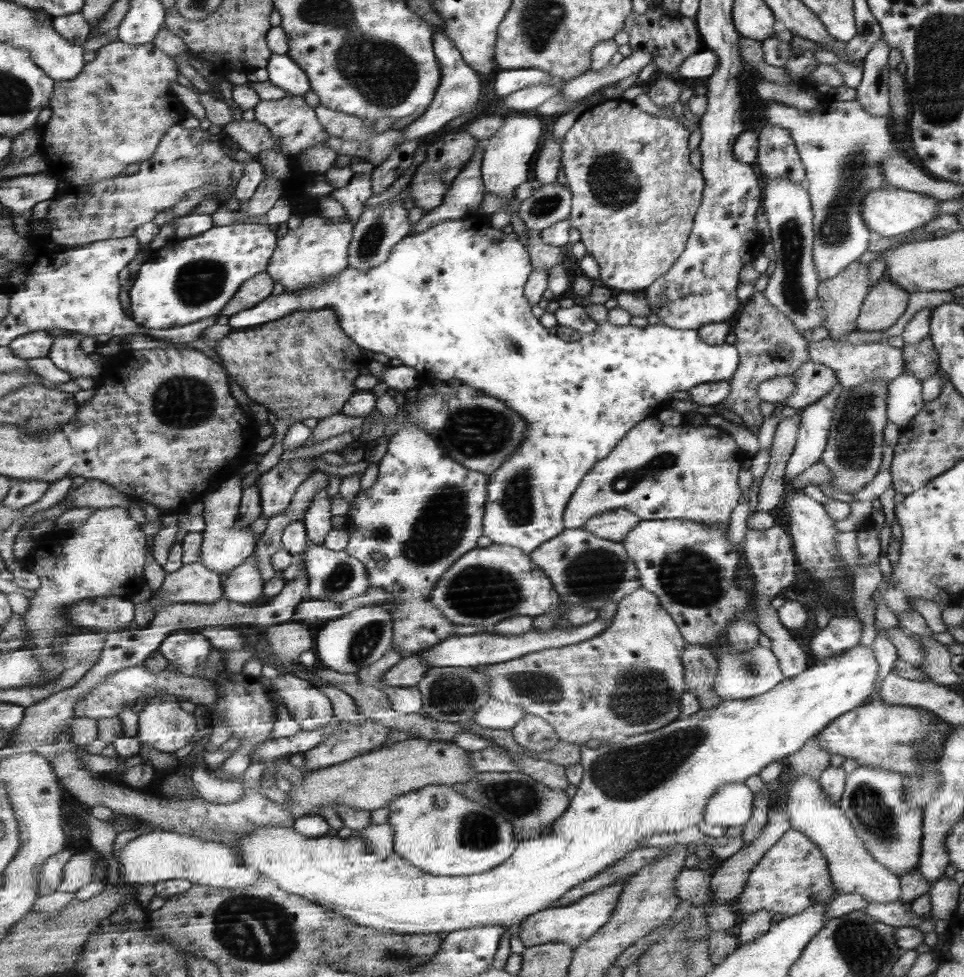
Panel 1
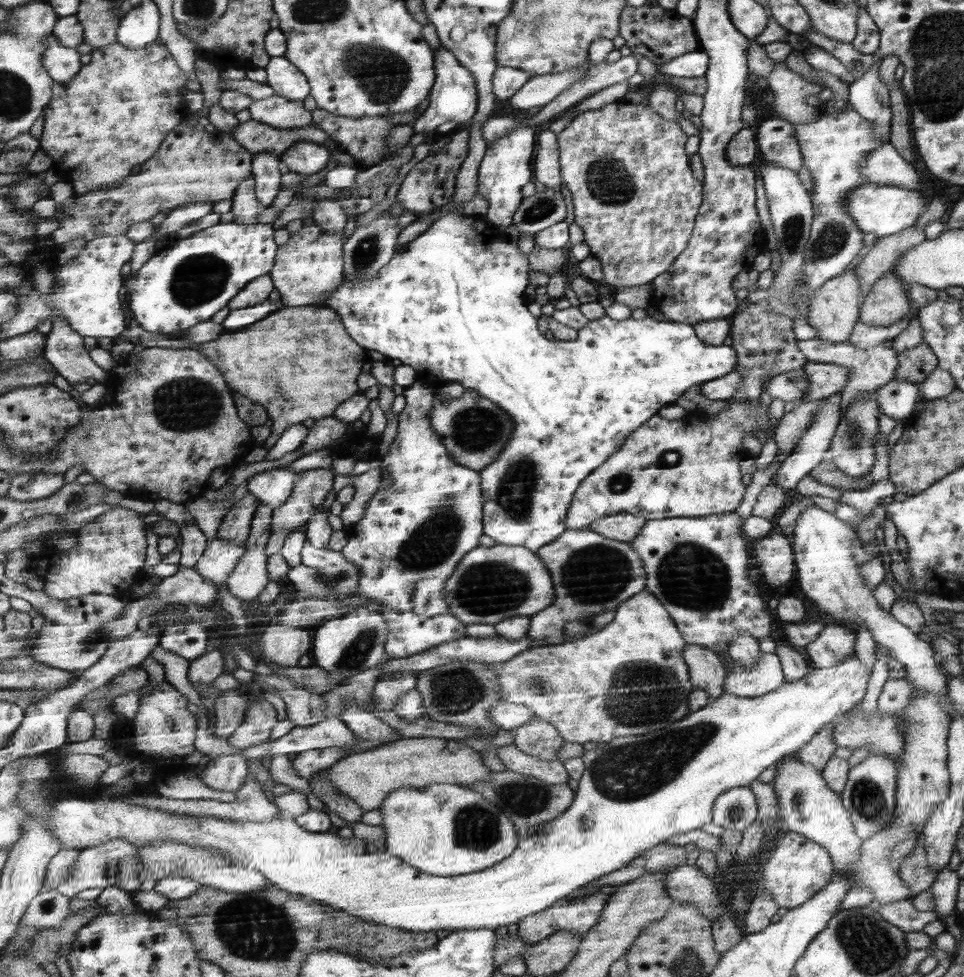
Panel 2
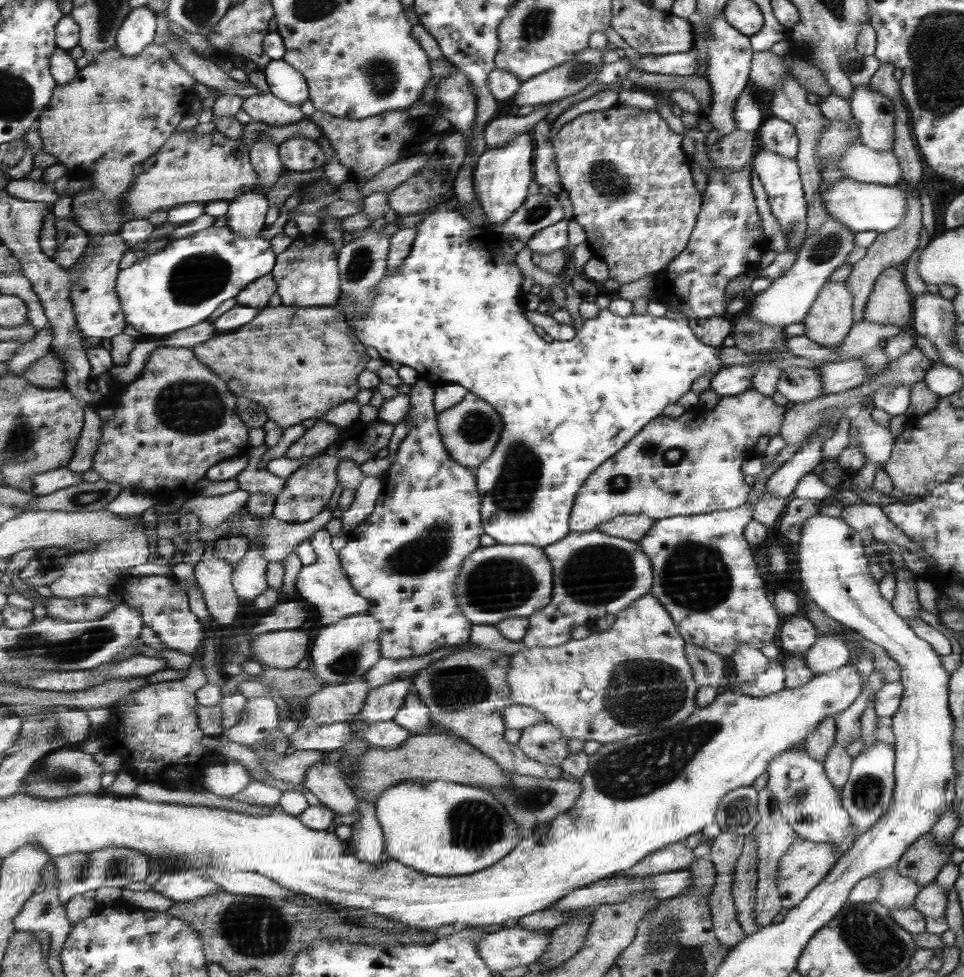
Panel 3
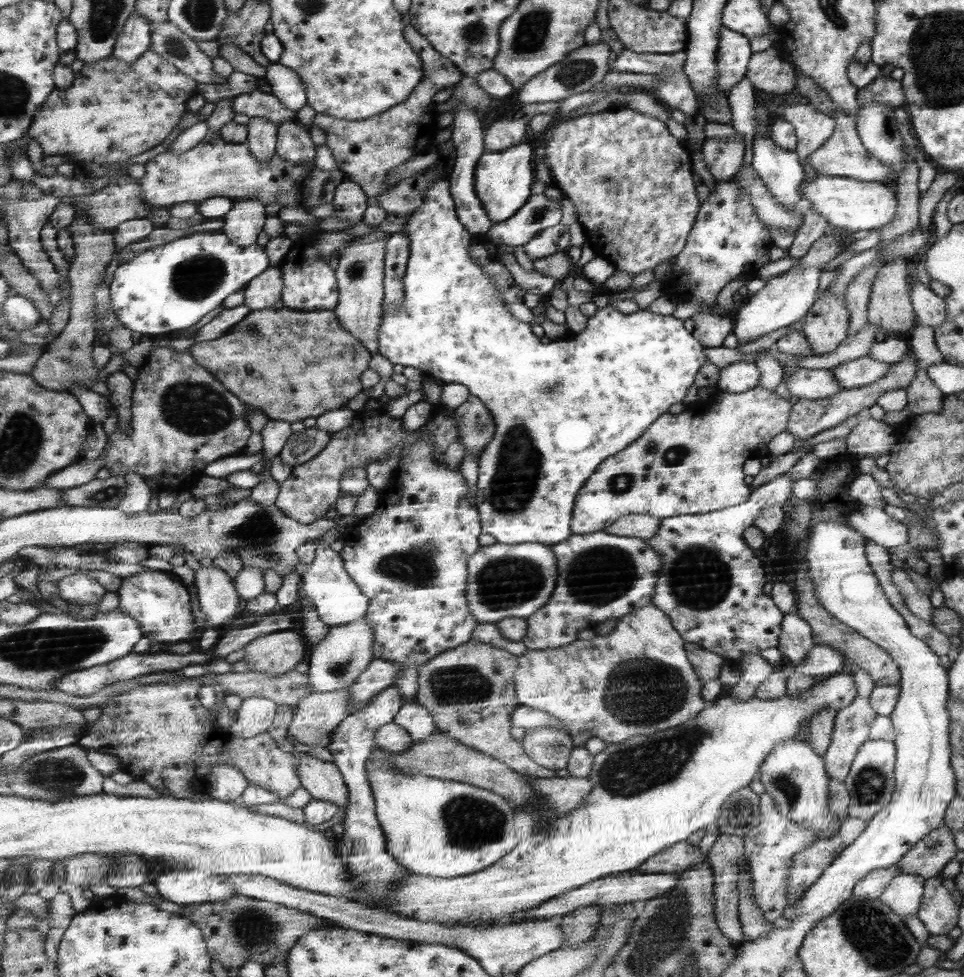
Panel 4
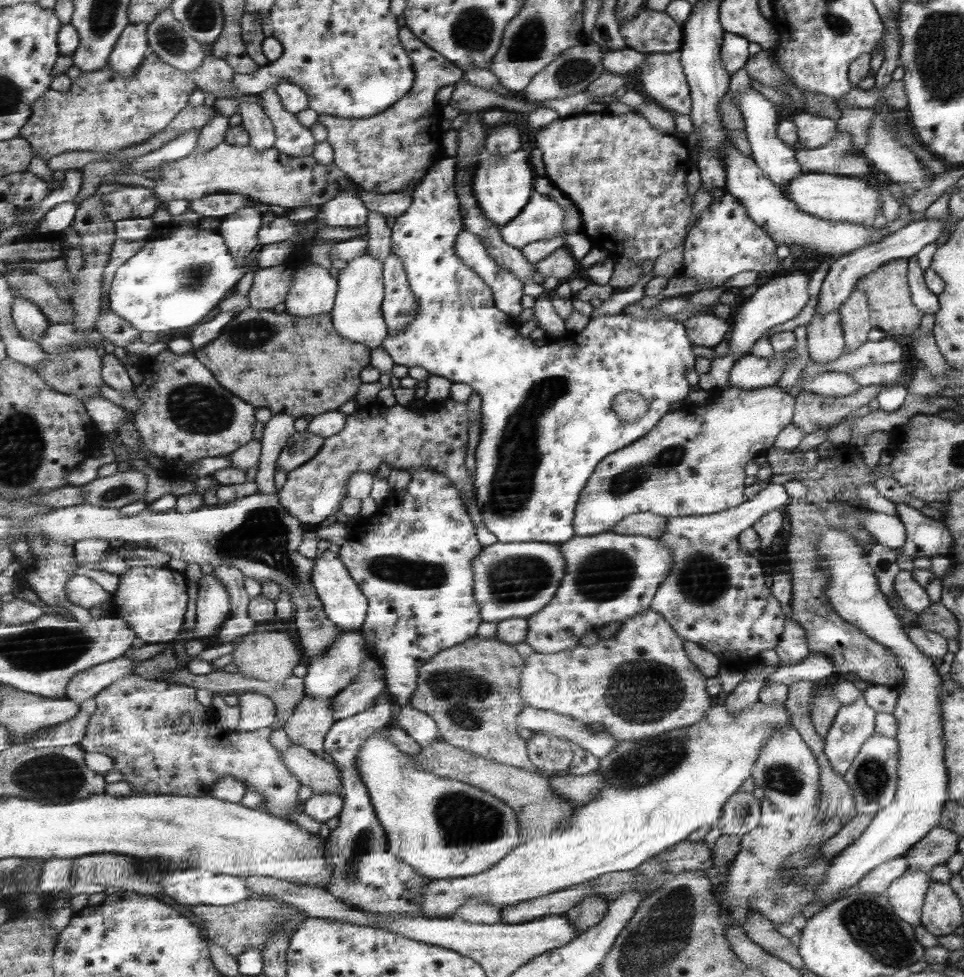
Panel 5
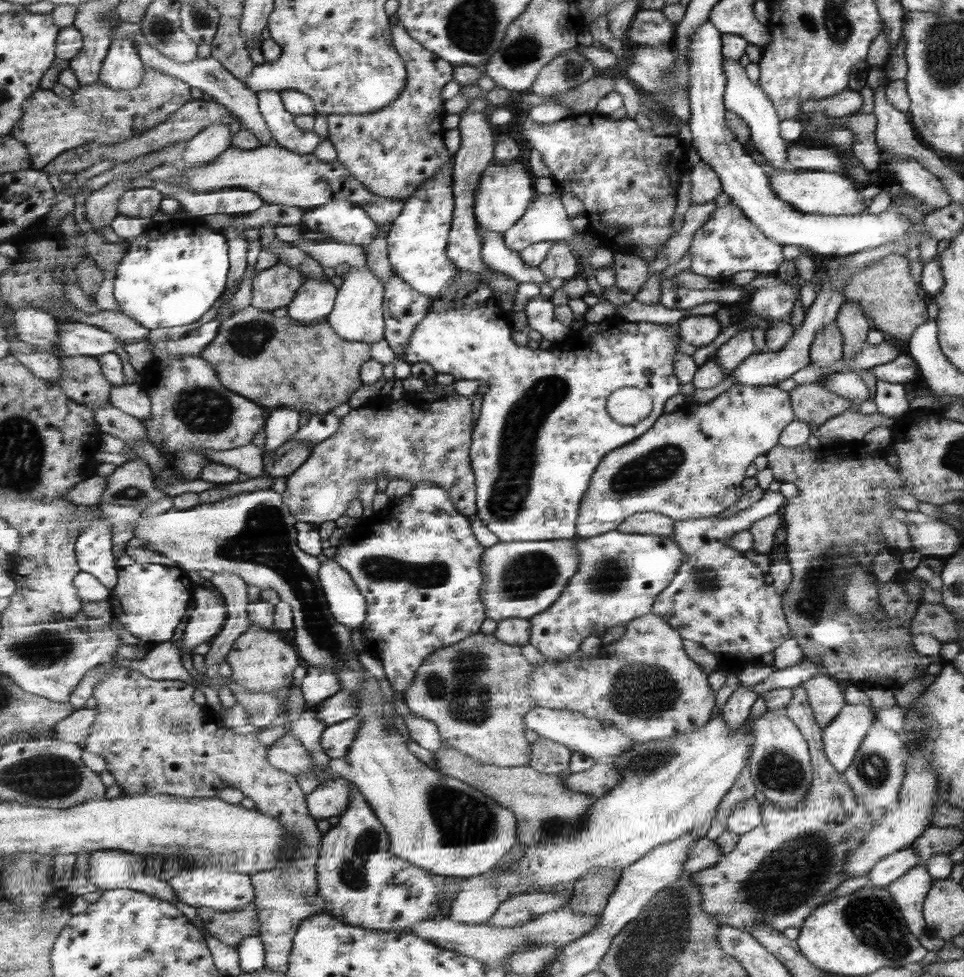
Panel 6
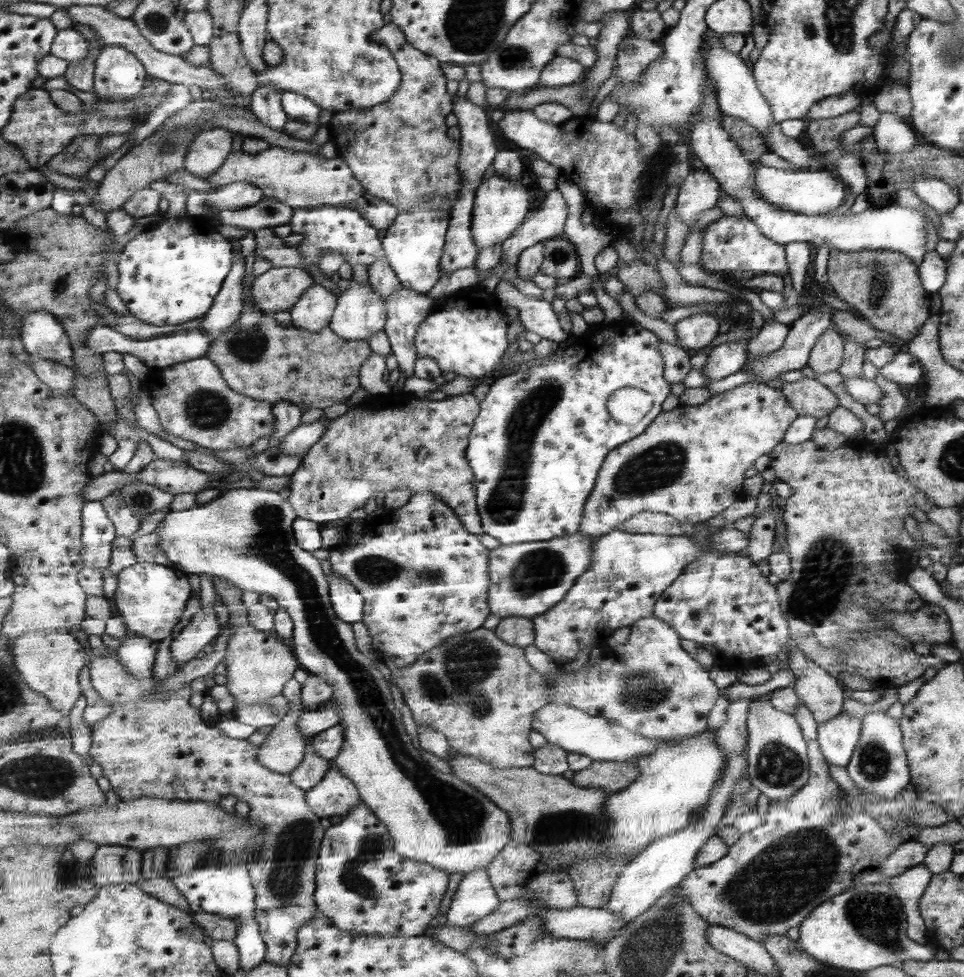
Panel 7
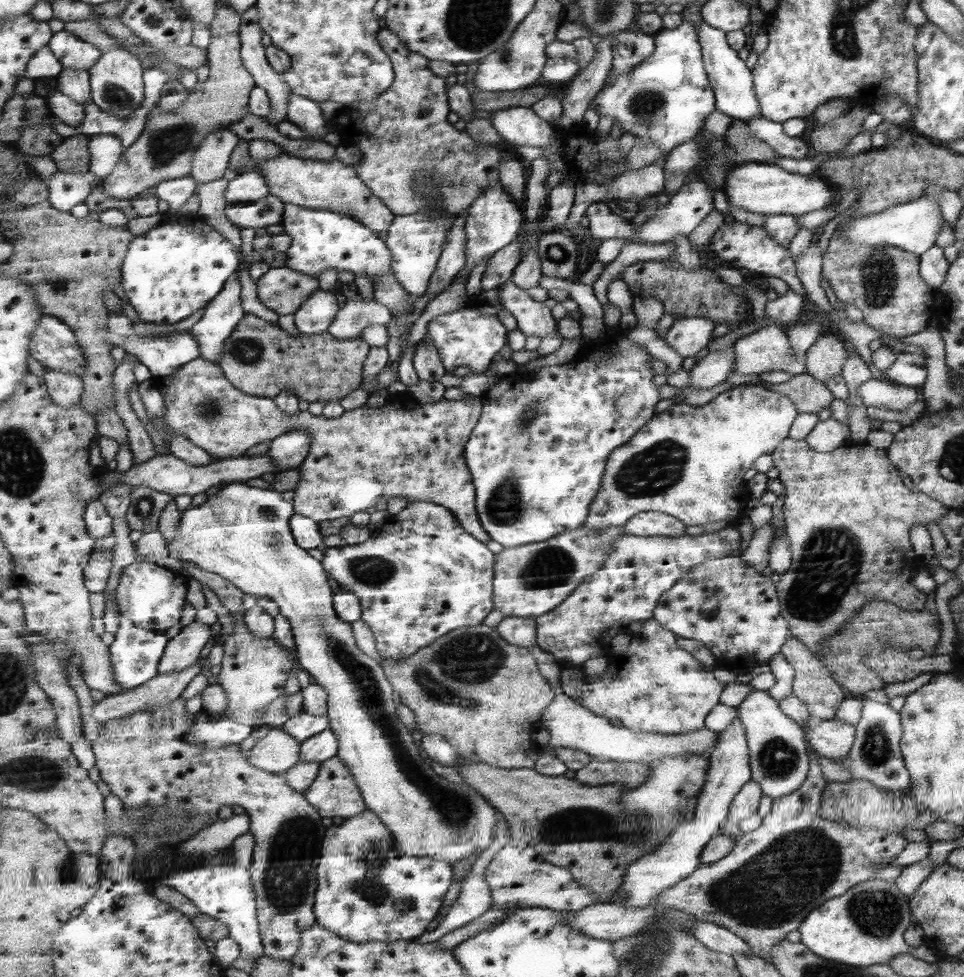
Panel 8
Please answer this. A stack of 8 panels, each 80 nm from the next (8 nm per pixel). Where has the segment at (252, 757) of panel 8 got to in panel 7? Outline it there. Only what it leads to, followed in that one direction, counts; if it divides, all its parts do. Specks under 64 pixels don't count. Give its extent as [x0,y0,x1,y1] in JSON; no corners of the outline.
[258,679,307,775]

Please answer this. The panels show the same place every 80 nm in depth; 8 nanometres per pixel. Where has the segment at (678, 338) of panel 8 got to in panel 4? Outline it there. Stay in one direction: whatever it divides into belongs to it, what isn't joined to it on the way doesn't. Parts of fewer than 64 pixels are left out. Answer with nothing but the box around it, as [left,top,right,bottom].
[686,313,734,348]

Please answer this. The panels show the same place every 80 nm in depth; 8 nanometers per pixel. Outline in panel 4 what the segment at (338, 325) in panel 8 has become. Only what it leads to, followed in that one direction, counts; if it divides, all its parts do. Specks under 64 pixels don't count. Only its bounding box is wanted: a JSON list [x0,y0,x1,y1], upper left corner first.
[336,242,387,354]

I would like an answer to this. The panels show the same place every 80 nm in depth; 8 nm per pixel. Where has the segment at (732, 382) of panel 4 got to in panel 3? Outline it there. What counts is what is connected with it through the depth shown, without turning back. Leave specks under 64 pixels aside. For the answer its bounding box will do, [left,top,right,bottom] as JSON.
[709,365,752,397]

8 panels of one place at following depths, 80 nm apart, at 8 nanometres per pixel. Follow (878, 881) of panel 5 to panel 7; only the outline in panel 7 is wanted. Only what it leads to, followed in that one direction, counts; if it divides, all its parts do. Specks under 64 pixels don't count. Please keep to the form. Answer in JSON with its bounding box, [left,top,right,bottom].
[875,840,926,876]

